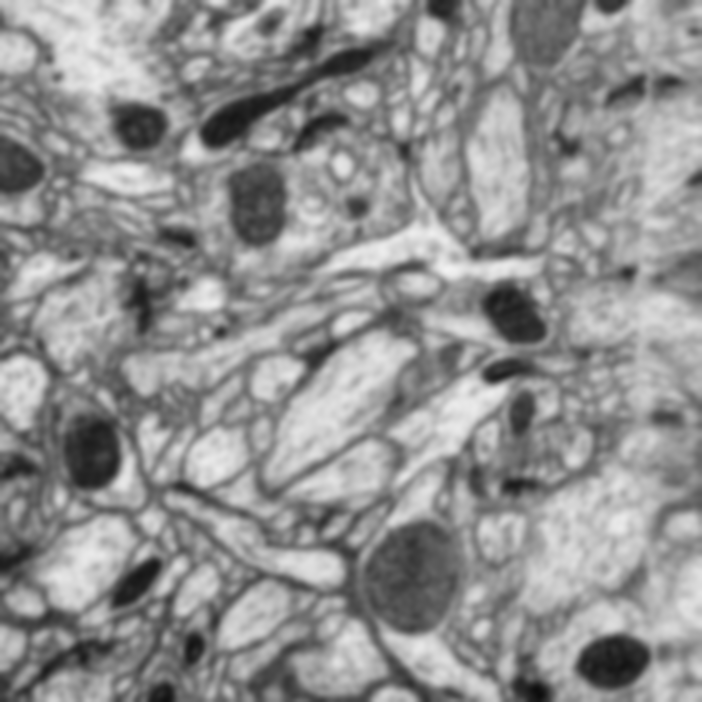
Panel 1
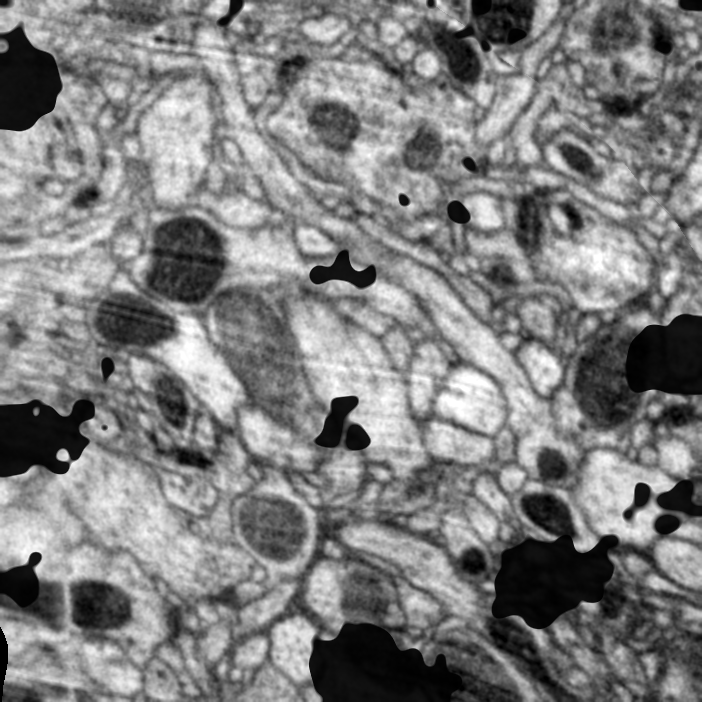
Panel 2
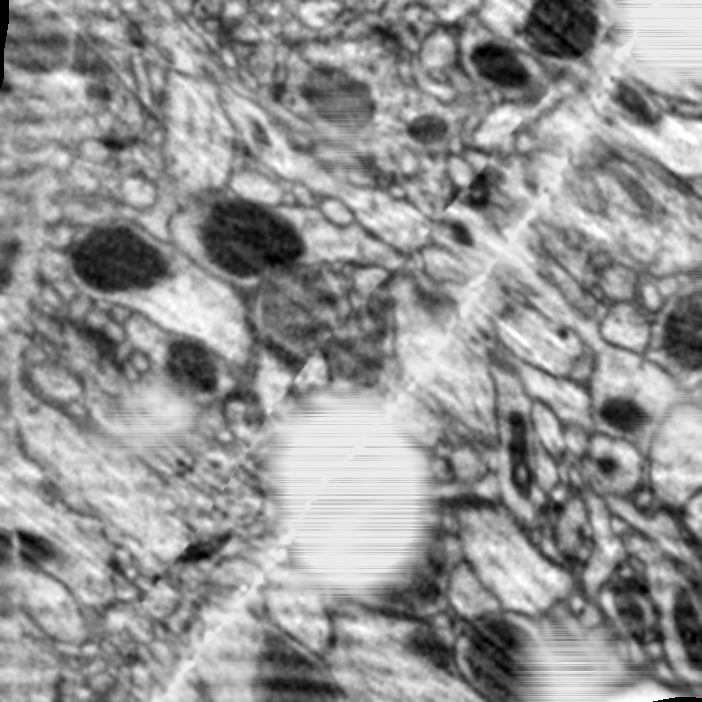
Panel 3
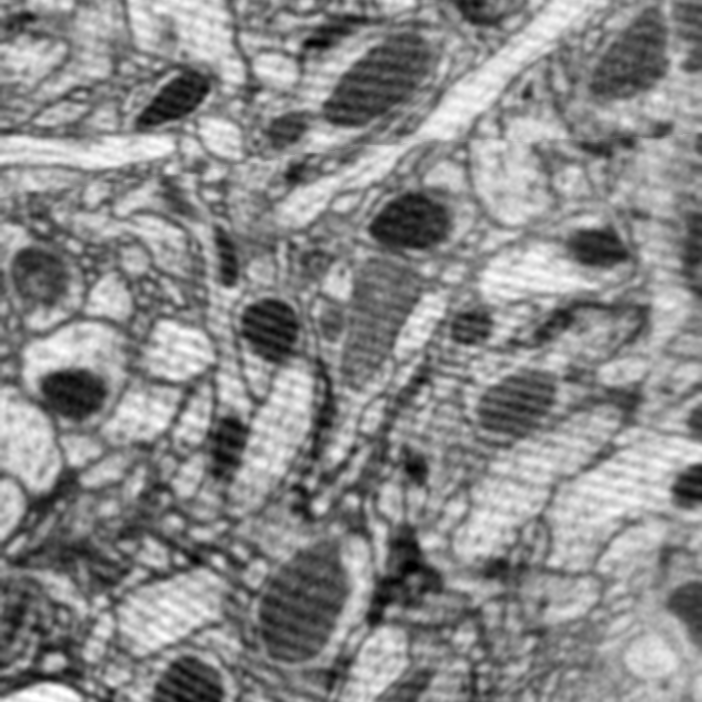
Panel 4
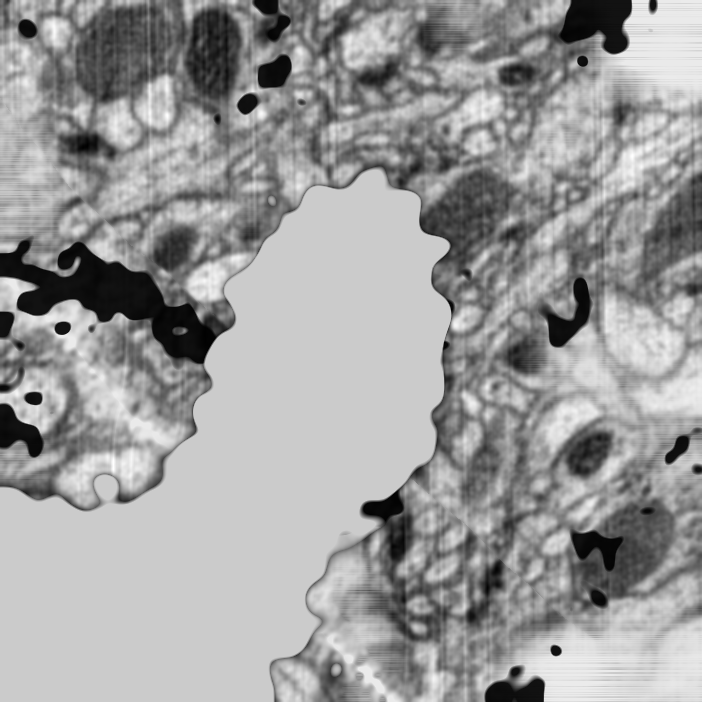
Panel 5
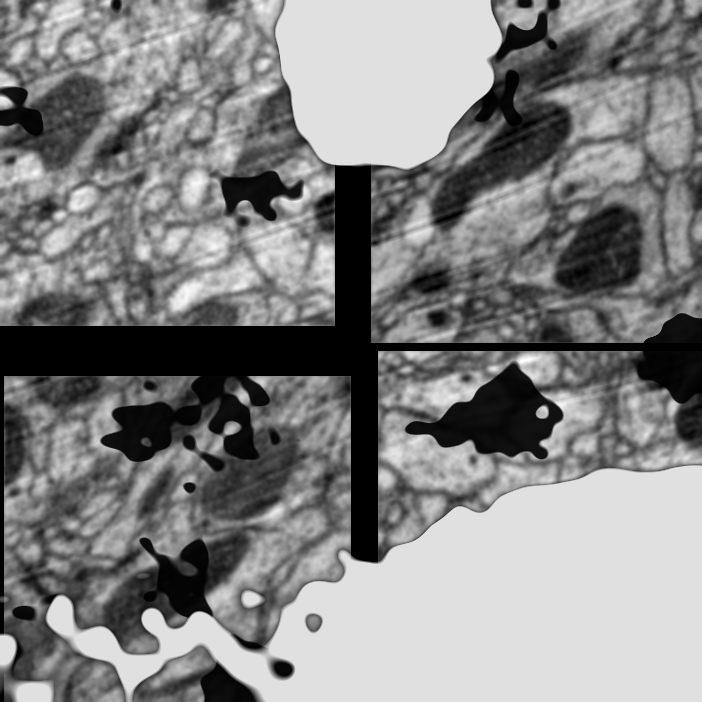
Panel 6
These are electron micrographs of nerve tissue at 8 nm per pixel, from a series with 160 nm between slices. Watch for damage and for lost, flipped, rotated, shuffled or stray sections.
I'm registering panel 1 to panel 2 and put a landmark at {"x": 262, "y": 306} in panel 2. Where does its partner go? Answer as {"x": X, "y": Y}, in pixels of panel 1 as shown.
{"x": 414, "y": 356}

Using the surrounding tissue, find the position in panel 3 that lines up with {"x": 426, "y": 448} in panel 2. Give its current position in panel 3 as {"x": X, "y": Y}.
{"x": 480, "y": 368}

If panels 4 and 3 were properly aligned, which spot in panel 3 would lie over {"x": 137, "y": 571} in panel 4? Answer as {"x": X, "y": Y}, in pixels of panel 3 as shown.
{"x": 570, "y": 559}

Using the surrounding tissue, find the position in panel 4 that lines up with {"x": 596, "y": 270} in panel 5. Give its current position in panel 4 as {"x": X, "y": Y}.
{"x": 523, "y": 130}

